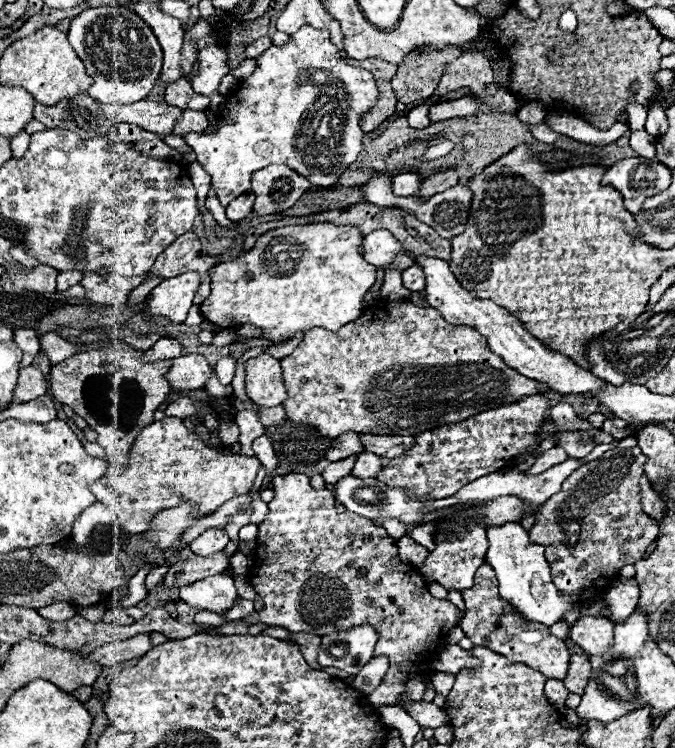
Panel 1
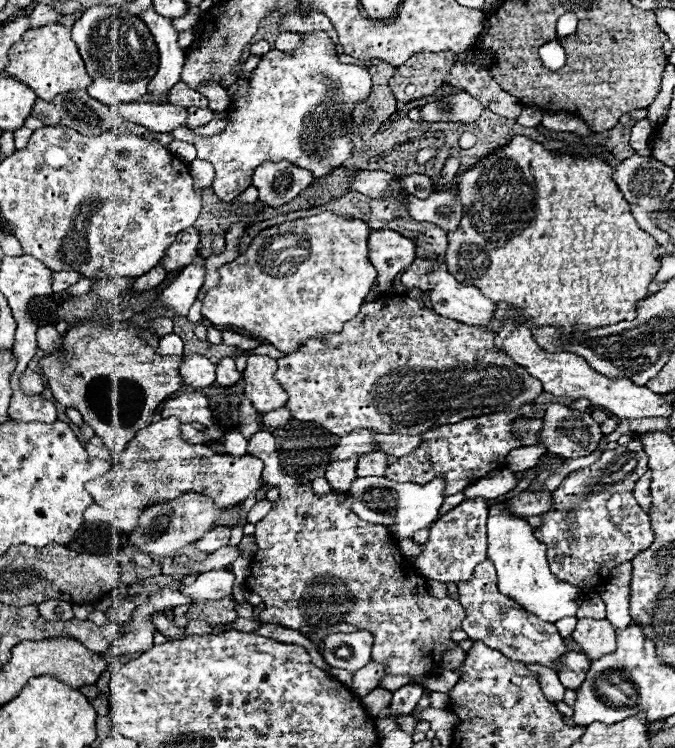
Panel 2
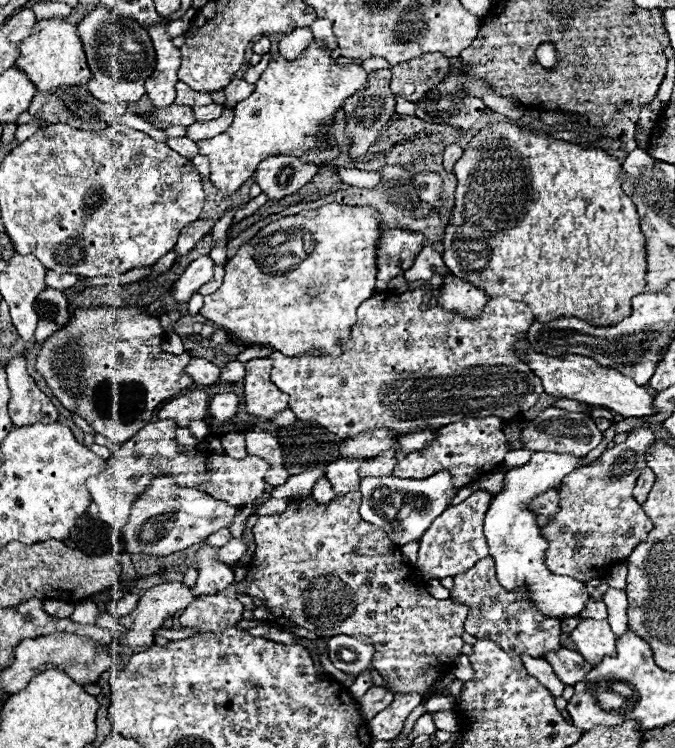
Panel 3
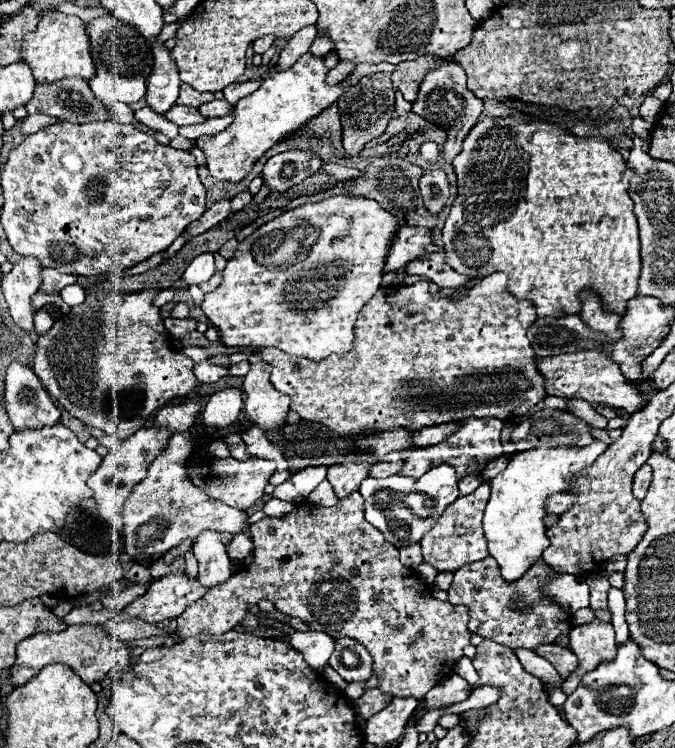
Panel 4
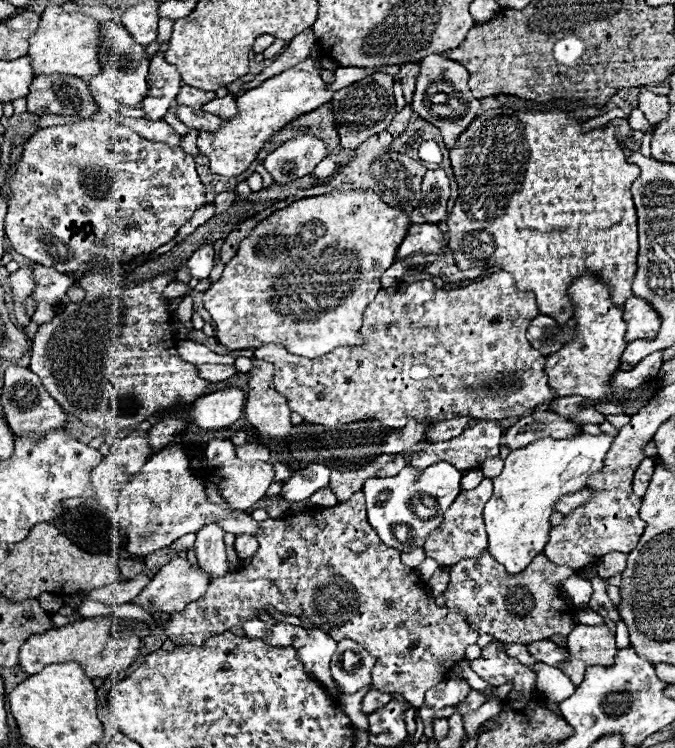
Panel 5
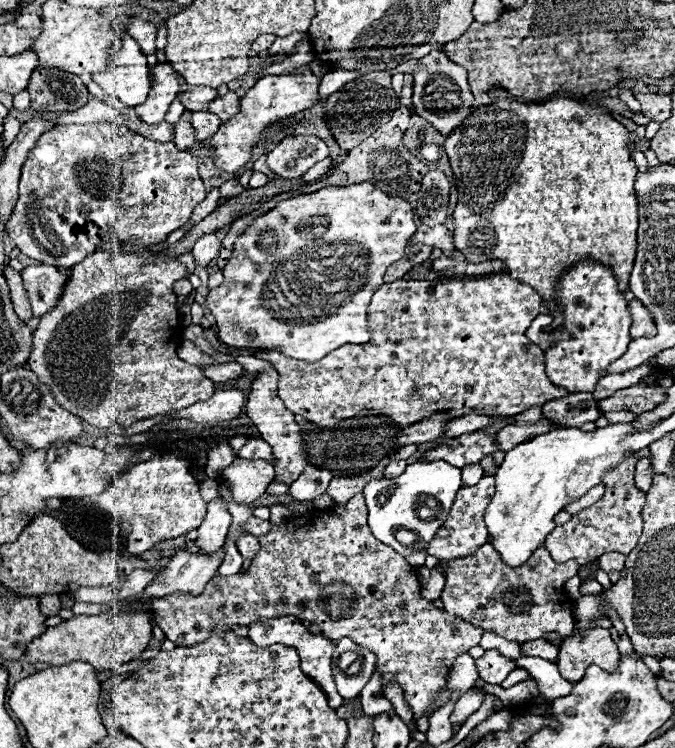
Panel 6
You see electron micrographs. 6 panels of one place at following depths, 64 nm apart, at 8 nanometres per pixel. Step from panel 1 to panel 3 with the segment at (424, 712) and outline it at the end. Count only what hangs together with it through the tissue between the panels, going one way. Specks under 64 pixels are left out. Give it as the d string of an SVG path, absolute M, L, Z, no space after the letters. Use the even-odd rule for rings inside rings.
M438 710L432 714L436 730L446 730L446 732L458 732L460 730L460 722L456 712L452 710Z

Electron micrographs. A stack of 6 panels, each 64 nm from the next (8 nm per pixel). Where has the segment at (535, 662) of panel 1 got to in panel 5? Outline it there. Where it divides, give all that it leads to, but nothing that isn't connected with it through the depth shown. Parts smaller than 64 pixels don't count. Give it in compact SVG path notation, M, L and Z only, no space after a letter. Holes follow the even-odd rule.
M484 552L480 558L462 560L450 568L450 584L444 592L448 608L460 608L472 630L490 634L504 644L532 644L548 640L554 634L568 636L574 628L570 606L558 596L558 582L572 576L570 566L556 566L544 554L538 554L530 566L516 576L508 576L504 568Z

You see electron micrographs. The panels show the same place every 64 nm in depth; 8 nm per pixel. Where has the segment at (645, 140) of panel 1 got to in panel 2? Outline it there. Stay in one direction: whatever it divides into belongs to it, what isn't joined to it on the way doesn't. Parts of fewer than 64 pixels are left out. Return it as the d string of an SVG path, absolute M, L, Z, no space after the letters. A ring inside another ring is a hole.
M640 120L638 124L632 126L632 136L630 136L630 146L640 152L642 156L650 156L652 154L652 128L648 124L648 120Z

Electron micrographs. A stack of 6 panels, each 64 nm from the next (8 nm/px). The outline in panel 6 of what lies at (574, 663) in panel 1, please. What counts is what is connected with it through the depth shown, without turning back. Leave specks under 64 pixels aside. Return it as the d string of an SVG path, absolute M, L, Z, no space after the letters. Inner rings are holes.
M544 638L532 640L532 642L524 642L522 644L522 652L526 656L538 656L538 658L544 658L548 662L556 662L556 658L558 658L558 646L546 642Z

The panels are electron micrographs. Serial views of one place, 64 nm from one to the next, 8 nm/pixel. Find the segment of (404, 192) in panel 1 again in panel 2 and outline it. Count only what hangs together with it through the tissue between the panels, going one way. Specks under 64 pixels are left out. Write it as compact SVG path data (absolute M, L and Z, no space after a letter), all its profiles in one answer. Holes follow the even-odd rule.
M408 174L400 178L400 190L418 198L428 198L432 194L432 178L424 174Z

